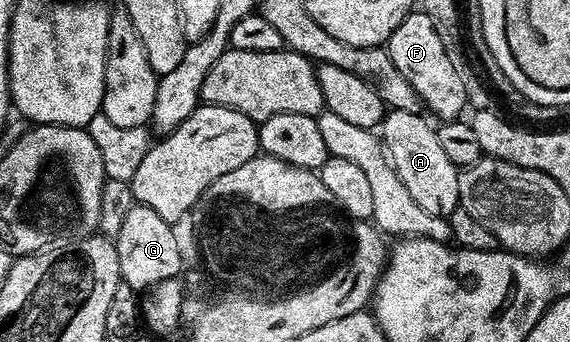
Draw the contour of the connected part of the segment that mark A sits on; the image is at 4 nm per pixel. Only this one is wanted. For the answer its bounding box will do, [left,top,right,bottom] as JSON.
[380,110,460,217]

